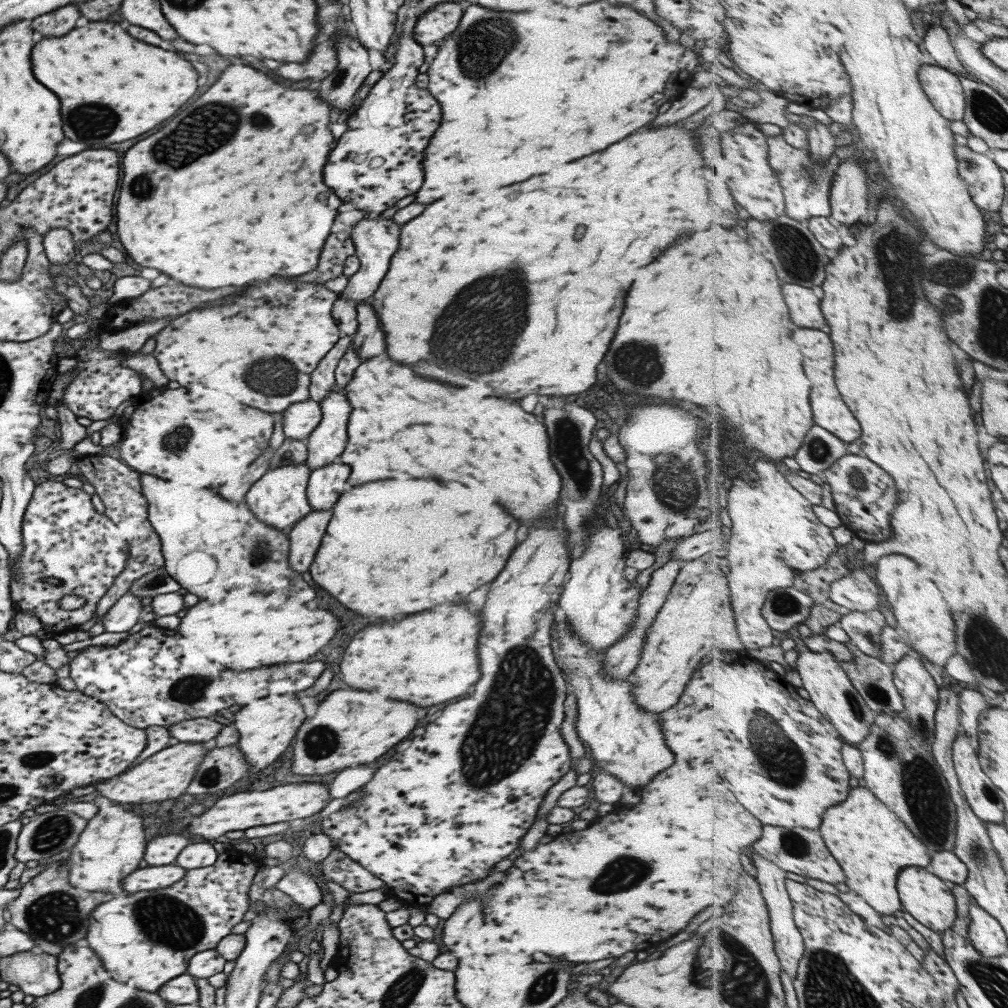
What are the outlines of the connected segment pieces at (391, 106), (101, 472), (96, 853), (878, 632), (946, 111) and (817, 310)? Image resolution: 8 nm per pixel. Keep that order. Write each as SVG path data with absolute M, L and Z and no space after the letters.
M401 37L397 43L397 50L395 52L395 62L393 66L372 86L372 90L369 91L368 96L364 98L362 106L355 109L353 113L347 118L347 130L342 134L342 137L337 141L328 162L326 162L326 170L324 170L324 182L326 186L330 186L332 190L338 195L338 198L341 198L342 202L350 202L356 205L356 210L361 210L366 213L366 216L378 216L385 210L394 207L398 201L402 200L404 196L408 194L415 194L420 190L420 187L423 185L424 180L424 169L423 169L423 160L425 157L426 147L430 144L430 139L434 137L434 132L436 128L440 126L440 104L438 100L434 98L432 94L429 94L429 91L422 90L416 86L416 78L419 74L419 66L424 63L424 55L422 52L421 45L413 39L408 37Z
M84 455L76 461L76 466L80 474L88 480L88 483L95 486L95 492L100 496L105 506L105 515L114 521L114 524L123 531L128 541L128 561L126 569L116 578L108 593L104 595L97 604L95 615L98 615L98 621L89 632L91 636L98 636L104 632L102 619L110 608L116 604L116 601L127 594L132 583L139 577L142 577L154 570L164 567L164 558L161 550L161 540L159 534L154 530L148 518L148 503L145 495L142 494L141 473L124 465L119 459L108 455Z
M98 795L93 801L98 806L97 814L87 821L78 842L71 848L69 883L76 888L113 895L129 895L122 886L124 877L138 868L146 848L146 836L142 818L109 798Z
M854 610L842 617L841 626L852 640L868 655L883 658L883 632L888 626L886 614L880 610Z
M926 64L921 71L921 82L926 94L937 110L950 121L964 121L966 118L966 90L960 78L960 75L938 64Z
M786 284L786 300L790 302L794 322L798 322L800 326L824 328L828 324L822 310L822 298L810 287Z

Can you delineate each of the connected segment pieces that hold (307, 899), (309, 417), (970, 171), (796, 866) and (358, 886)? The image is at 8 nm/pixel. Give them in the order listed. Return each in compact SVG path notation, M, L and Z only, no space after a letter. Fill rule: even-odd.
M297 866L280 879L275 888L288 894L296 904L304 908L318 906L323 896L314 879Z
M310 398L291 404L283 412L284 434L294 440L306 440L322 418L320 403Z
M958 146L957 153L962 178L970 184L974 200L984 210L1002 211L1007 193L1006 179L993 156L974 152L968 146Z
M768 826L764 838L756 844L756 852L779 864L788 872L795 872L805 878L818 879L830 884L846 883L846 872L842 864L834 858L830 852L824 836L820 830L810 830L810 828L778 828L778 826Z
M336 848L322 861L322 870L328 878L346 888L350 894L365 893L385 886L384 881Z

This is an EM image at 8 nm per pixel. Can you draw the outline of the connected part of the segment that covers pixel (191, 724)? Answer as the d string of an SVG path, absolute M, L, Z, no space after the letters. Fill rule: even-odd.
M192 718L169 726L168 731L179 742L204 743L212 740L225 726L214 718Z

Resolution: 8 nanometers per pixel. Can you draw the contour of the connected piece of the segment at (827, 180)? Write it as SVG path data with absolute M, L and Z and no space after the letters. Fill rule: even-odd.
M784 135L772 136L768 140L770 148L770 162L778 173L786 193L786 212L791 218L800 222L809 223L816 217L828 217L833 214L831 196L833 182L838 166L842 163L829 160L829 162L816 162L810 149L800 149L788 143Z

